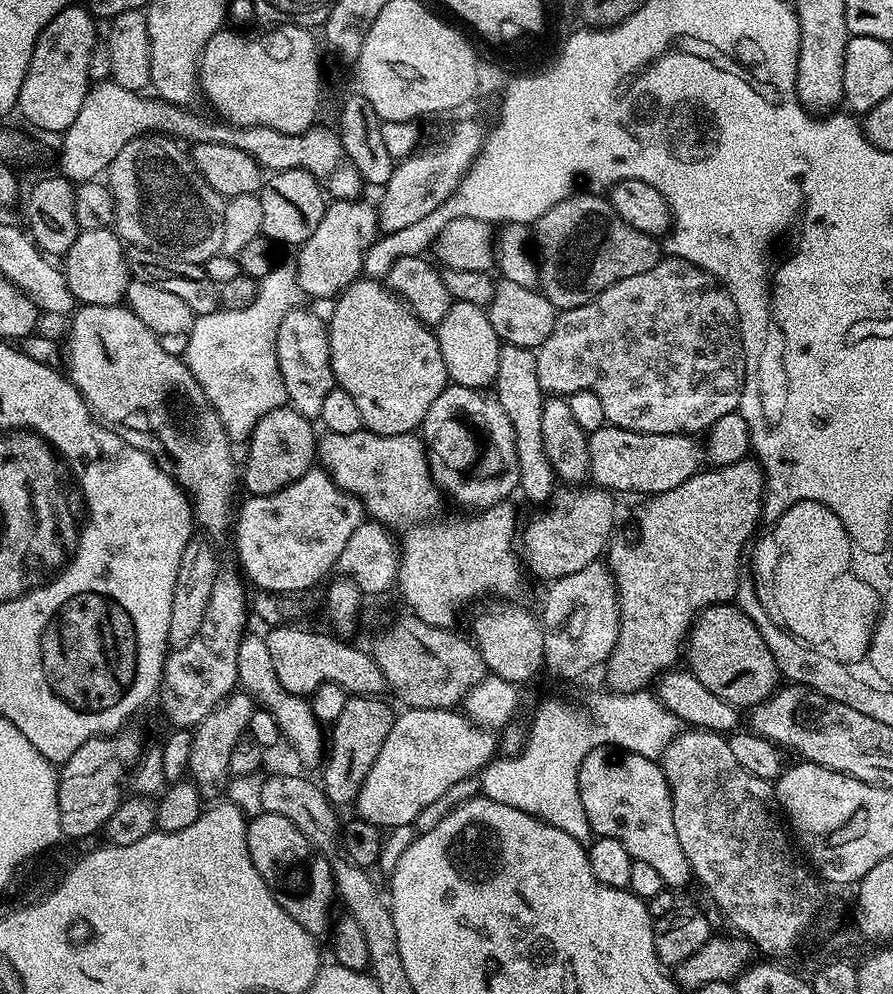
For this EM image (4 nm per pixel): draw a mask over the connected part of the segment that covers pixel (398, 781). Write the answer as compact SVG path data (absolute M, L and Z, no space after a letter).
M404 708L397 715L394 726L390 726L390 734L386 734L386 742L382 742L382 750L378 750L378 758L374 758L374 766L370 766L370 774L366 774L360 793L356 795L354 808L360 811L357 812L359 819L376 824L381 830L411 824L418 818L420 810L445 794L450 786L475 777L492 763L497 752L497 737L489 729L472 723L459 711L451 708Z

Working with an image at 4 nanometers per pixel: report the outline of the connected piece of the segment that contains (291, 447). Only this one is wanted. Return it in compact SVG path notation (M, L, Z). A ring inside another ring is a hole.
M291 406L275 408L268 414L262 414L254 426L252 435L246 441L248 447L248 457L242 460L242 488L248 496L269 496L286 486L290 482L298 482L302 474L306 474L317 463L316 459L316 441L317 433L312 433L314 427L313 421L307 420L302 414L298 414Z

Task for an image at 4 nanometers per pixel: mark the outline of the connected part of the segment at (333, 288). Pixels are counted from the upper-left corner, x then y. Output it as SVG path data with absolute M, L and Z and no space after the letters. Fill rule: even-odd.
M364 198L355 200L332 200L325 207L322 222L318 222L314 234L306 238L304 244L299 245L300 252L294 257L296 266L296 281L302 286L305 297L317 296L320 300L331 301L340 295L344 289L350 287L364 270L364 251L378 238L378 212L364 201Z

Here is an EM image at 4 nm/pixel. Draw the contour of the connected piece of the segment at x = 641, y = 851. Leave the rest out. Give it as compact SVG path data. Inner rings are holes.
M611 746L595 748L586 754L578 774L580 787L580 808L586 810L593 833L597 837L614 838L626 846L633 860L646 862L662 874L665 885L672 890L680 890L687 880L693 879L692 867L688 865L686 854L682 854L682 845L678 842L678 833L674 831L674 810L670 786L664 777L664 769L657 761L642 758L640 752L625 752Z

